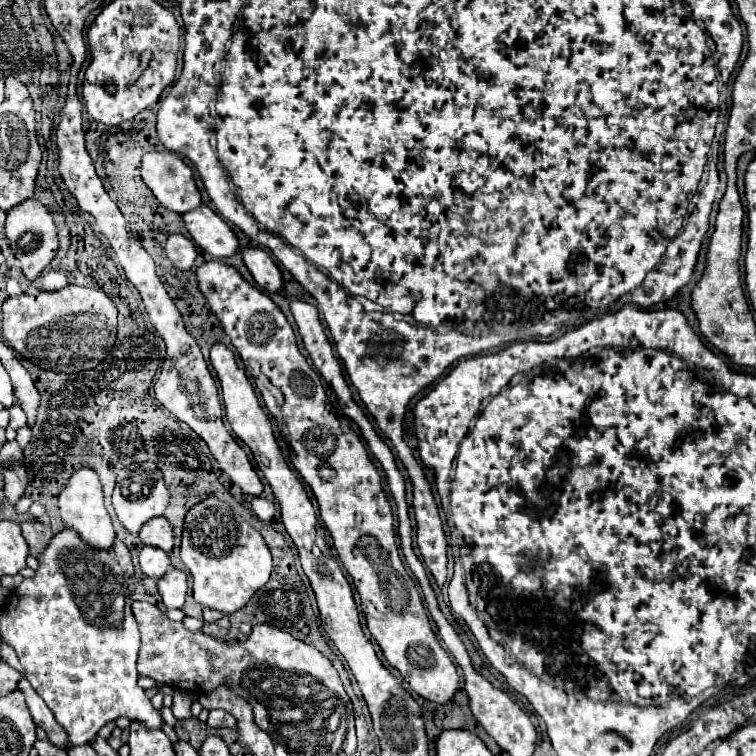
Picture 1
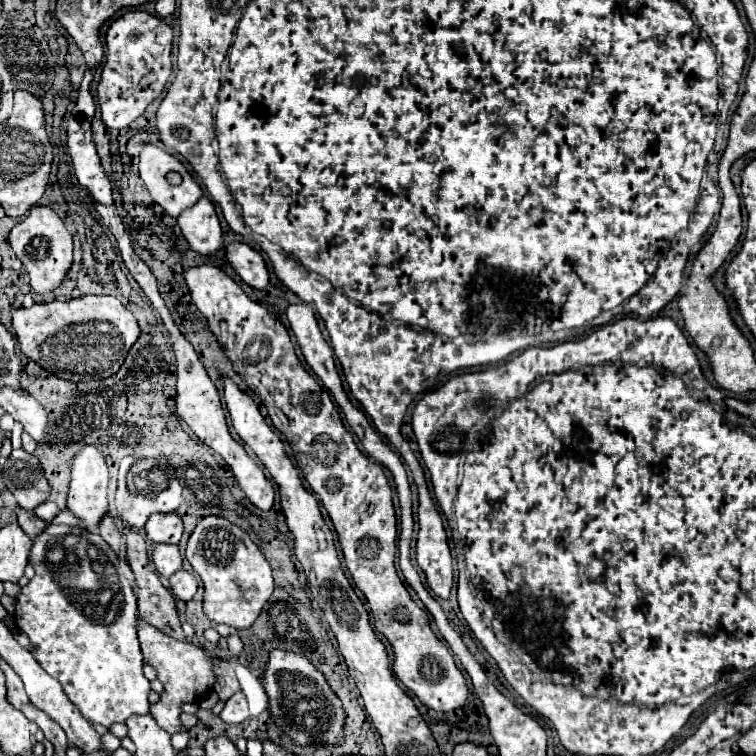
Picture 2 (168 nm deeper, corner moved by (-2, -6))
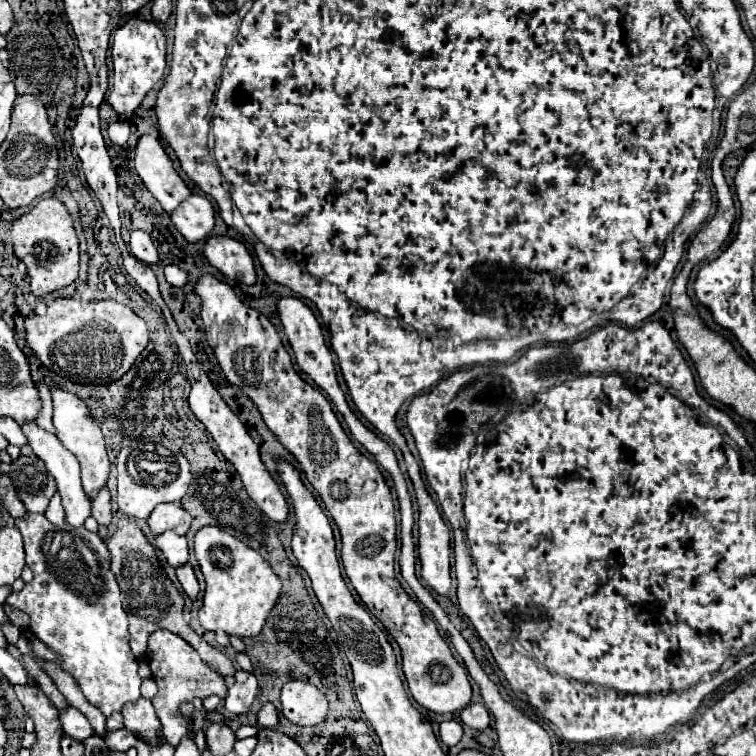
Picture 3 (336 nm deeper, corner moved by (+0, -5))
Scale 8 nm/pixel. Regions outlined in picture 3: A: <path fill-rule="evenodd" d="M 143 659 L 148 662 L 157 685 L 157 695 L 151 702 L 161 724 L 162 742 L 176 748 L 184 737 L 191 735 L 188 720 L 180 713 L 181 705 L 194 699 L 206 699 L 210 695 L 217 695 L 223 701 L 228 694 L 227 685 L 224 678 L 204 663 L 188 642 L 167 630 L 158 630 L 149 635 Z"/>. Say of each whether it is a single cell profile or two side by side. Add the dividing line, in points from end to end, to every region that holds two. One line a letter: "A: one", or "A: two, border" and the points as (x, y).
A: one

